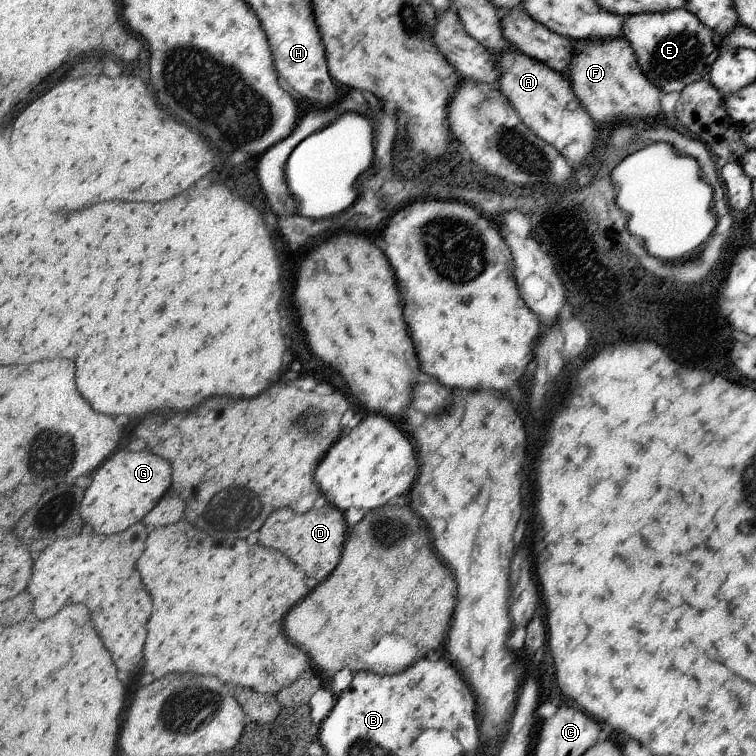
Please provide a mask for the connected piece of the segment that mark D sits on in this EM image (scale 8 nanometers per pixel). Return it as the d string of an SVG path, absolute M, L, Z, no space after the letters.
M328 504L316 510L310 509L302 515L287 508L279 508L265 519L260 530L260 544L287 555L310 579L324 580L339 565L346 540L346 523L342 512Z

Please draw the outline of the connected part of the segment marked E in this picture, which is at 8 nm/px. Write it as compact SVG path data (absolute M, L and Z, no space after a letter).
M684 7L670 12L630 14L626 18L624 38L635 50L640 70L666 94L682 93L688 85L704 78L723 50L722 36Z

